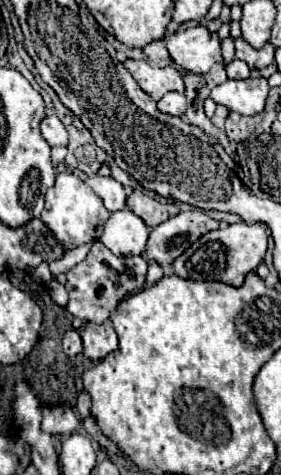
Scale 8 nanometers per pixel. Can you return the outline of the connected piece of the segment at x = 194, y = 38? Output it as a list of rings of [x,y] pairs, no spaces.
[[[203,25],[165,37],[165,47],[175,65],[195,75],[205,75],[215,63],[223,63],[219,37]]]

